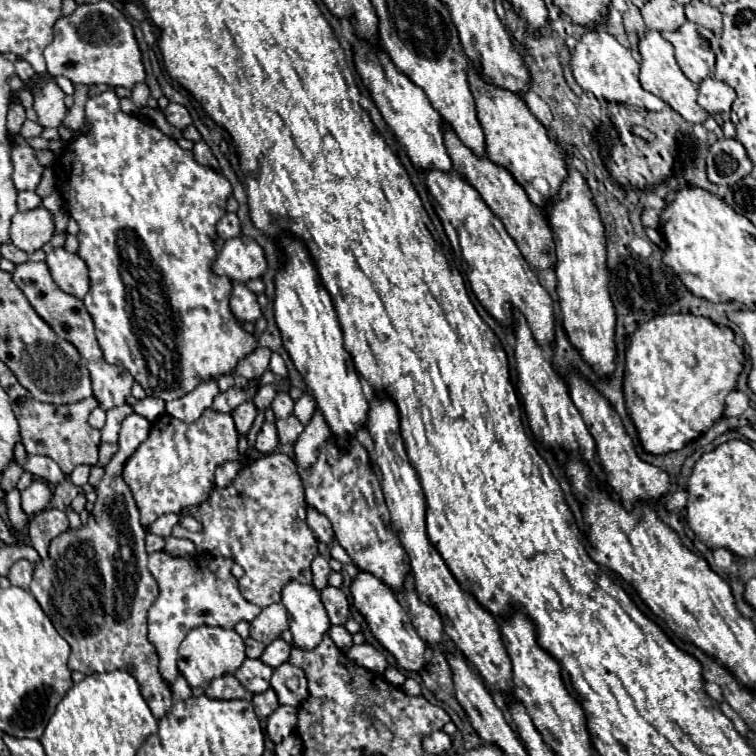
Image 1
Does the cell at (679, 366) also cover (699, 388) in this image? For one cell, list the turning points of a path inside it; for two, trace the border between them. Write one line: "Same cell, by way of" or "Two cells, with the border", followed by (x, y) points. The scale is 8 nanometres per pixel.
Same cell, by way of (690, 378)

